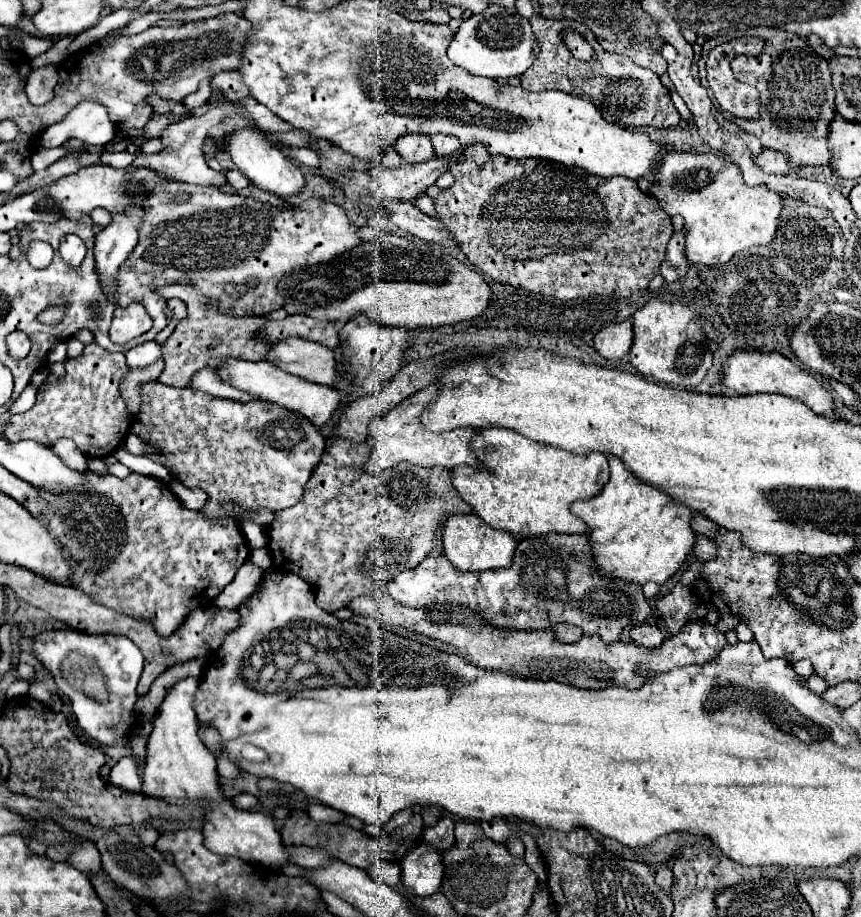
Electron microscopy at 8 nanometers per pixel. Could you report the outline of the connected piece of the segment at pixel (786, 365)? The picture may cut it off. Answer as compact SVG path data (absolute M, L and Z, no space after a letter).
M737 350L723 366L723 384L735 390L737 394L759 394L759 392L773 392L785 394L803 400L813 412L823 416L833 416L835 402L827 388L821 386L811 374L801 370L795 362L781 356L779 352L757 352L757 350Z

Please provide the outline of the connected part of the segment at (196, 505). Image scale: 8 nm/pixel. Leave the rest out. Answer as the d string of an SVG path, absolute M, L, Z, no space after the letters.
M171 480L169 486L171 486L171 490L175 492L175 496L181 500L181 504L183 504L185 508L189 508L189 510L199 510L199 508L203 506L203 500L205 500L203 492L199 492L199 490L189 490L189 488L185 488L179 480Z

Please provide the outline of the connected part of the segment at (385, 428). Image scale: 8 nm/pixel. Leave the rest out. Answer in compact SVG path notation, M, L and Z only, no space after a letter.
M431 384L421 392L405 398L395 410L387 412L383 418L373 422L369 436L369 440L373 442L373 454L365 464L367 472L381 472L399 462L409 462L417 466L445 466L445 468L455 468L459 464L475 468L475 464L481 464L481 460L471 450L471 438L477 434L477 430L457 428L451 432L431 432L423 428L419 416L439 396L439 392L441 392L439 384Z

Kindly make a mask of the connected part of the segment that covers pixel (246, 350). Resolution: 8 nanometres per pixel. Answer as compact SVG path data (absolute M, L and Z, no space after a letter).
M175 284L159 290L161 296L175 296L185 302L187 306L187 316L181 318L173 330L173 334L163 342L163 360L165 360L165 370L159 376L159 382L167 386L189 386L191 376L199 372L205 366L219 368L223 366L229 358L237 360L265 360L269 352L269 344L257 338L257 332L261 332L265 324L265 316L229 316L225 314L215 300L209 300L201 290L195 286L191 288L189 284Z

